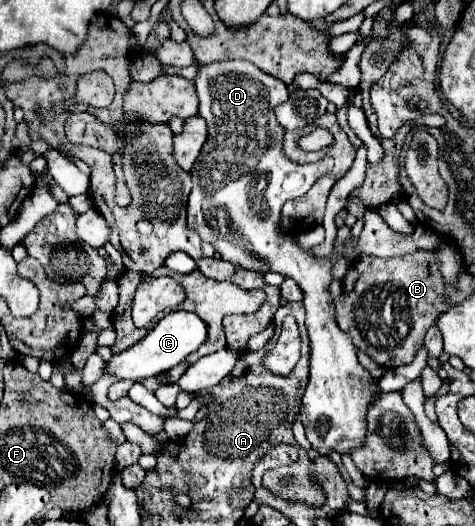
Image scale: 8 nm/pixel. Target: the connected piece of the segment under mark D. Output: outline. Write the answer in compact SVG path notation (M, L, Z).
M217 61L211 65L199 65L195 87L199 95L199 115L207 121L209 137L195 161L195 167L191 169L193 177L193 189L187 201L187 225L197 231L197 227L203 227L203 241L209 241L215 251L221 253L225 261L231 261L235 265L241 265L249 271L275 271L285 277L291 277L303 291L303 303L307 309L305 327L309 331L309 343L311 343L311 359L309 359L309 383L301 401L299 421L305 425L307 439L311 441L313 449L319 453L337 451L337 453L349 453L351 449L359 447L365 439L365 415L369 401L373 393L377 391L377 383L371 379L371 375L359 365L357 351L351 345L351 339L347 333L343 333L335 323L335 309L329 293L331 285L331 259L321 257L317 259L313 253L299 249L289 235L279 231L279 219L281 219L281 207L287 199L297 199L299 195L305 195L311 185L331 173L333 169L333 157L325 155L315 165L297 165L289 161L283 153L283 127L275 119L275 107L285 103L289 99L289 91L283 81L263 73L249 61Z

